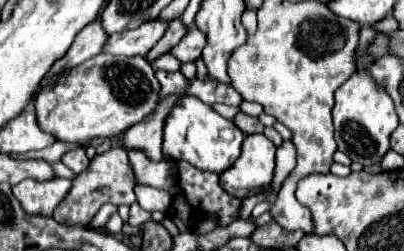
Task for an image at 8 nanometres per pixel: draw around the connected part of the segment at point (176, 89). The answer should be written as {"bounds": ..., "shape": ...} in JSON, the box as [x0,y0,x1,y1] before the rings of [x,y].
{"bounds":[156,70,188,100],"shape":[[[156,70],[156,78],[158,78],[160,86],[162,86],[162,100],[164,100],[166,96],[186,92],[188,78],[186,78],[182,72],[164,72],[164,70]]]}

